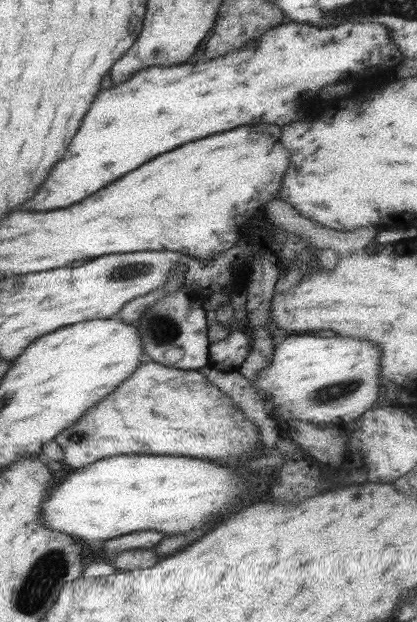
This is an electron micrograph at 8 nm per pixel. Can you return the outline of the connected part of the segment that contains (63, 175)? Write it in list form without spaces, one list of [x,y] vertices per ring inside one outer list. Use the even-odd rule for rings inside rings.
[[[284,22],[274,29],[268,29],[250,41],[248,47],[238,49],[211,60],[200,60],[195,64],[180,64],[170,67],[152,66],[137,71],[128,81],[100,91],[82,119],[78,133],[74,135],[66,155],[58,161],[34,195],[26,201],[20,211],[52,211],[82,201],[100,187],[106,187],[126,171],[150,161],[154,155],[170,151],[194,139],[202,139],[212,133],[222,133],[240,125],[270,123],[288,125],[300,119],[300,113],[308,111],[314,101],[314,91],[326,85],[346,79],[372,79],[384,71],[390,73],[401,62],[398,48],[388,35],[390,31],[378,23],[342,23],[338,27],[318,29],[296,22]]]

